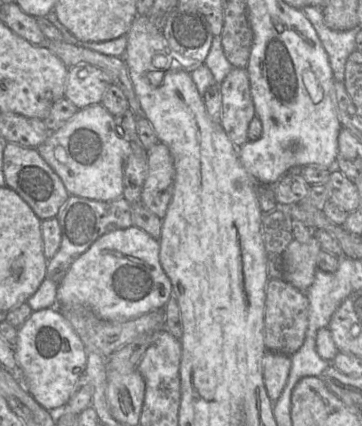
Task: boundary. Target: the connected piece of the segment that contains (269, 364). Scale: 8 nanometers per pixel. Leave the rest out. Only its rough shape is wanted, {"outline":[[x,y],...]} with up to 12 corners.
{"outline":[[266,351],[265,388],[274,404],[287,383],[291,357]]}

